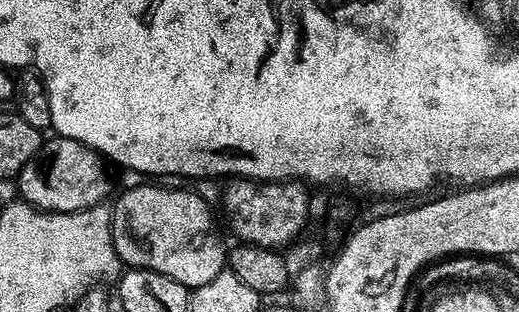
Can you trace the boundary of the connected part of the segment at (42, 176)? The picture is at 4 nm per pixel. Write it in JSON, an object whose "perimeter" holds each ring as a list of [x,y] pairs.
{"perimeter":[[[47,138],[28,165],[18,172],[16,184],[22,194],[19,196],[42,211],[83,211],[99,206],[110,191],[110,175],[102,156],[80,141],[53,138]]]}

